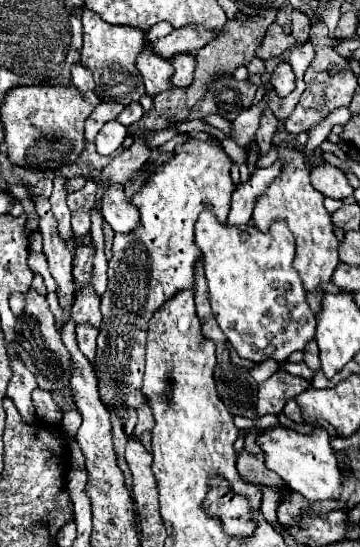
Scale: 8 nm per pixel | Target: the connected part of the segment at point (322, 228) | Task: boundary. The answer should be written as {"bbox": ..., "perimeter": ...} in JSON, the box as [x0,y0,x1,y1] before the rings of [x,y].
{"bbox":[252,145,340,291],"perimeter":[[[276,145],[278,159],[282,161],[282,173],[268,185],[266,193],[256,199],[256,207],[252,213],[252,223],[260,231],[268,231],[270,223],[276,219],[286,219],[288,229],[296,239],[296,259],[294,267],[304,283],[306,291],[314,291],[320,283],[330,281],[340,257],[338,257],[338,239],[334,235],[334,227],[330,221],[330,213],[324,207],[324,195],[318,193],[310,183],[310,165],[308,159],[284,145]]]}

